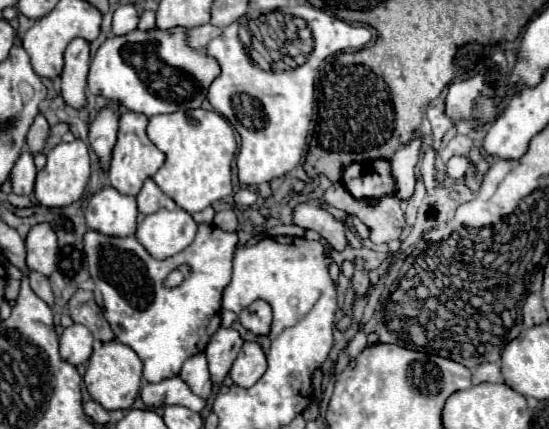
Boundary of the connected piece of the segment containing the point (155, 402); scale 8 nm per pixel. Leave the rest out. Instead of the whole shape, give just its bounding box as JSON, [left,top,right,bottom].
[139,377,205,413]

